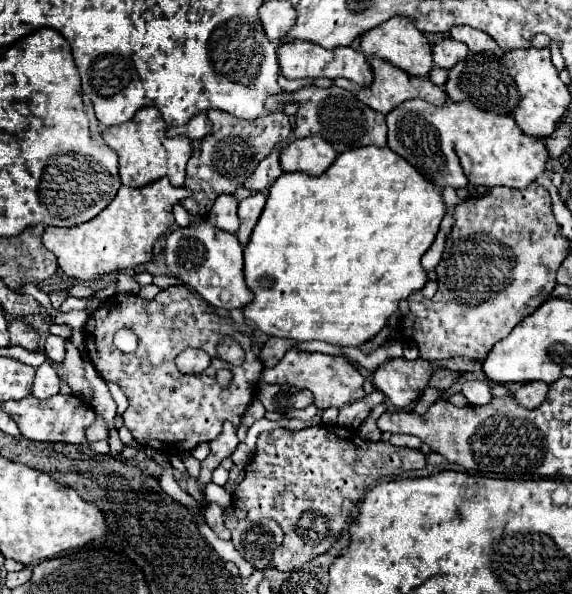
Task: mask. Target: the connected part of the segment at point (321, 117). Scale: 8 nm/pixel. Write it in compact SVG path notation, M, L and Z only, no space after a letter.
M307 86L297 92L285 92L277 94L267 100L269 108L275 108L283 102L297 100L301 106L295 114L295 136L305 138L305 136L321 136L325 138L337 154L349 150L349 148L361 148L361 146L377 146L383 148L387 144L387 124L385 116L371 110L365 106L361 100L351 96L351 92L331 86L331 88L319 88L319 86Z

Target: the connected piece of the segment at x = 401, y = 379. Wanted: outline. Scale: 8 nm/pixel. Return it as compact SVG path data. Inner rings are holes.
M391 358L373 372L373 384L397 408L405 408L413 404L415 398L425 390L431 376L433 366L423 358L417 360Z

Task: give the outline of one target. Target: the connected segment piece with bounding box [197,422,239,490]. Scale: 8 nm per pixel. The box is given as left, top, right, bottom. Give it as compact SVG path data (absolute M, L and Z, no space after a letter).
M225 422L221 434L209 444L211 446L209 456L201 462L201 474L199 474L199 480L197 480L201 490L203 490L203 486L207 482L211 482L211 472L221 464L221 460L227 458L227 456L231 456L235 452L237 444L239 444L239 440L237 440L237 432L235 432L233 424Z

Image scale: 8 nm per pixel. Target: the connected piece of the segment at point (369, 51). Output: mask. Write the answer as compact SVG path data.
M393 16L391 20L379 24L377 28L367 30L361 36L361 50L365 56L379 56L381 60L387 60L389 64L403 68L407 74L413 76L427 76L429 70L433 68L433 60L431 60L431 44L427 42L427 38L413 26L411 20L401 18L401 16Z

